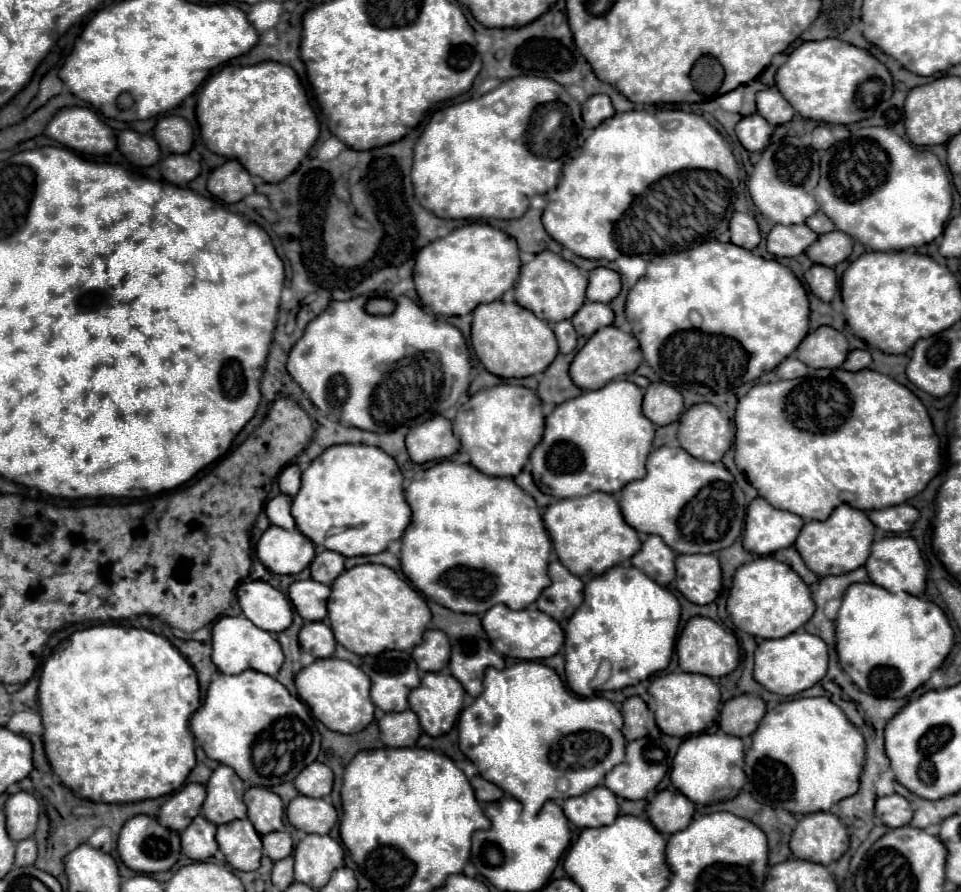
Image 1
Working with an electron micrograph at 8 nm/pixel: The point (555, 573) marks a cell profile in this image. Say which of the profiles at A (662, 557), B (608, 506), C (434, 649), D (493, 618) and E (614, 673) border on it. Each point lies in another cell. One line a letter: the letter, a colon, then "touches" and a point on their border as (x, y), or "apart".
A: apart
B: touches (568, 569)
C: apart
D: touches (547, 614)
E: touches (580, 600)

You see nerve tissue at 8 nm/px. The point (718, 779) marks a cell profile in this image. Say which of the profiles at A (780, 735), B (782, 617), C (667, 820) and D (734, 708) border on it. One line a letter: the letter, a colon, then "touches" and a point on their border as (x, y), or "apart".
A: touches (743, 766)
B: apart
C: touches (684, 795)
D: touches (732, 735)

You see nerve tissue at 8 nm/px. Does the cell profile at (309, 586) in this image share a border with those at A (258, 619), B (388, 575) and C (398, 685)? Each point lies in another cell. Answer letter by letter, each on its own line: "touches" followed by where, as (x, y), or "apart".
A: touches (289, 601)
B: touches (326, 602)
C: apart

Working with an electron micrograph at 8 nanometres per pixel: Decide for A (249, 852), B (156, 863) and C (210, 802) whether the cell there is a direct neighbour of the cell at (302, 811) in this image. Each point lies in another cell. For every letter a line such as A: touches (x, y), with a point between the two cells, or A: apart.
A: apart
B: apart
C: apart

